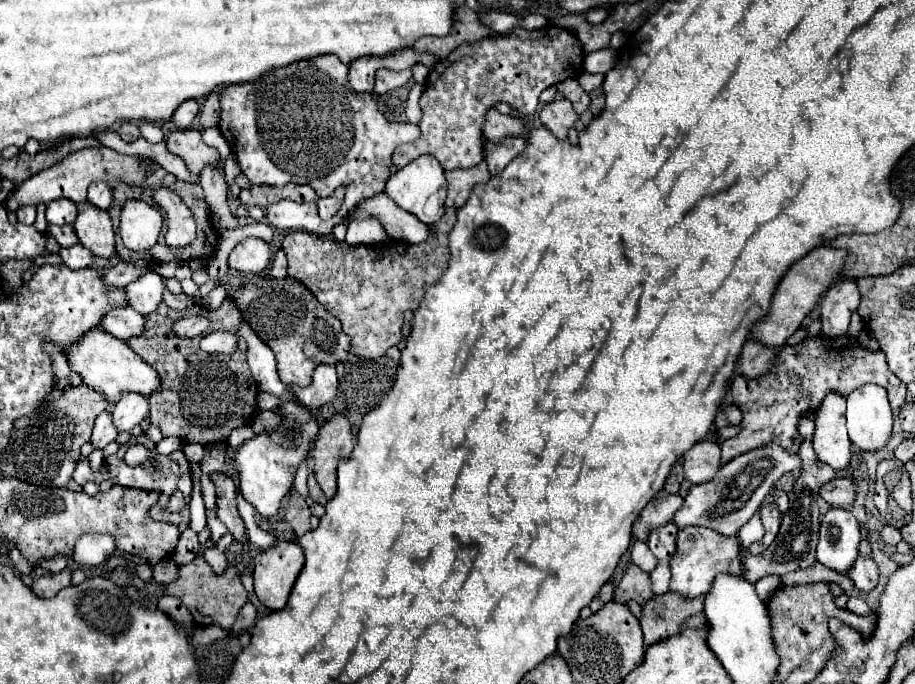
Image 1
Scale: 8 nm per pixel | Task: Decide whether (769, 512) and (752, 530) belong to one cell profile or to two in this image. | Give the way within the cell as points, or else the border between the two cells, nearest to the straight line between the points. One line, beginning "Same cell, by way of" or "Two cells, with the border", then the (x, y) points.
Two cells, with the border (747, 551), (753, 543), (760, 542), (760, 540), (762, 540), (765, 534), (765, 528), (762, 524), (759, 511)

